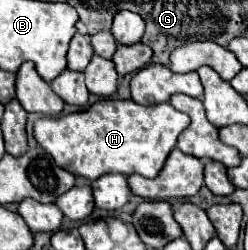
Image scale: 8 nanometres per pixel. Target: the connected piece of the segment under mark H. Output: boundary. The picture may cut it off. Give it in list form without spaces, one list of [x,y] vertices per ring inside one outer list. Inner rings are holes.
[[[100,100],[92,104],[88,110],[74,112],[58,118],[40,118],[34,124],[36,142],[54,158],[54,162],[68,170],[74,176],[82,176],[86,180],[96,180],[104,174],[118,172],[124,176],[140,174],[144,178],[154,178],[162,170],[168,154],[178,142],[178,136],[188,128],[190,118],[184,112],[172,108],[172,104],[156,104],[156,106],[140,106],[134,100]]]

